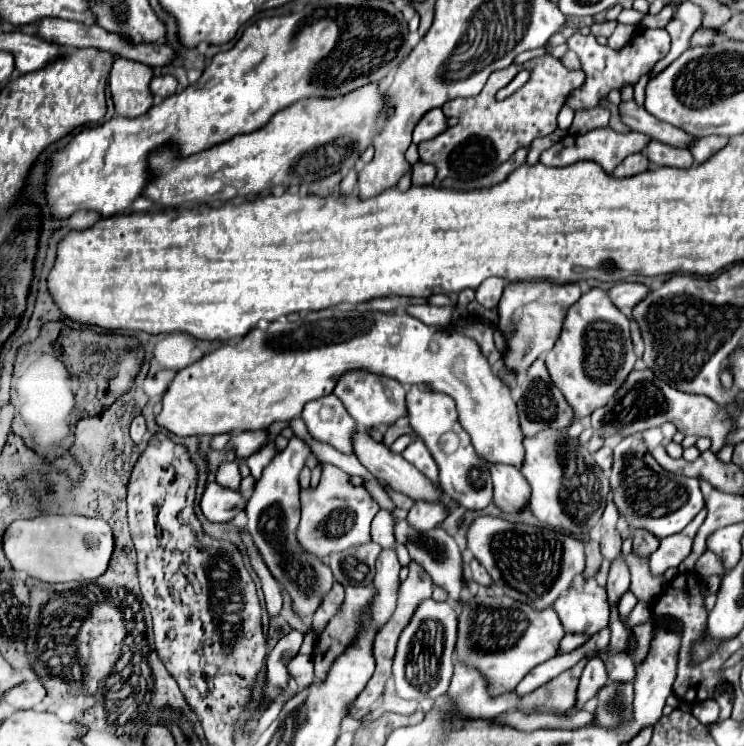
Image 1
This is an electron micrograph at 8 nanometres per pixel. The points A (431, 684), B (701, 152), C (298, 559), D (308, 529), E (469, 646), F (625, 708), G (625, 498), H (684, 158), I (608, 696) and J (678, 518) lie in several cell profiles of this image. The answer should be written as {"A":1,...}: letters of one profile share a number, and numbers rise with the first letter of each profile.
{"A":1,"B":2,"C":3,"D":4,"E":5,"F":6,"G":7,"H":8,"I":6,"J":7}

